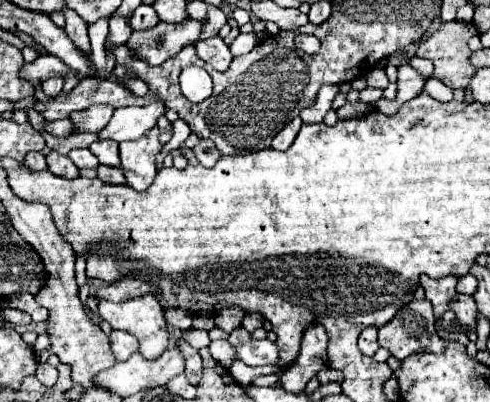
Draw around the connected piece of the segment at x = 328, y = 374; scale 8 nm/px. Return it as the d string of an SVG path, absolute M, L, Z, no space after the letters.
M329 367L323 368L317 374L317 377L318 377L318 380L321 382L321 384L334 382L334 381L341 383L344 380L344 375L342 371L331 369Z

